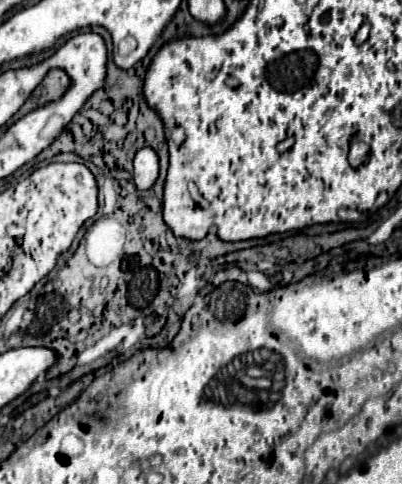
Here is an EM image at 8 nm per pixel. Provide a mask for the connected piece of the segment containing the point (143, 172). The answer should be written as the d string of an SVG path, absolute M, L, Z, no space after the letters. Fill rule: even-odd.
M143 147L133 161L133 177L135 177L135 185L137 189L149 189L157 175L159 175L159 159L157 153L149 147Z

